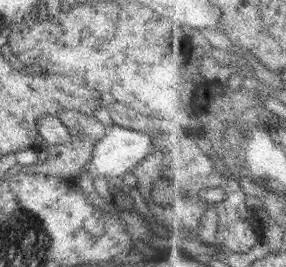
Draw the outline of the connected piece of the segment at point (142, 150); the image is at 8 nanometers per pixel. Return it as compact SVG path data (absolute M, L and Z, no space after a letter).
M119 125L104 129L98 139L95 140L93 155L90 164L84 167L81 174L88 174L92 181L94 176L104 176L105 178L130 177L133 168L141 163L149 154L153 153L153 136L136 132L136 130L124 128Z

